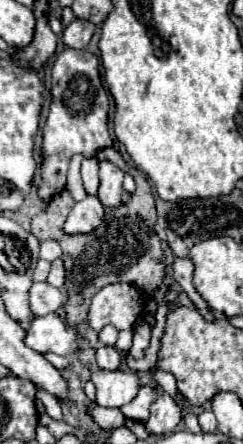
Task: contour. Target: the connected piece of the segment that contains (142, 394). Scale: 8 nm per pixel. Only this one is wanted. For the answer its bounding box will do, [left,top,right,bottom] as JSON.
[121,385,157,423]

